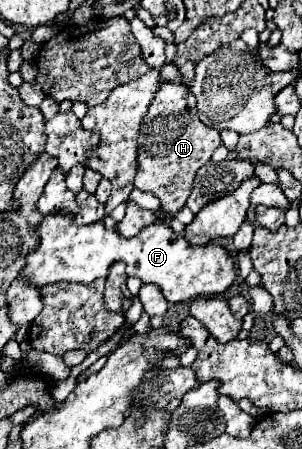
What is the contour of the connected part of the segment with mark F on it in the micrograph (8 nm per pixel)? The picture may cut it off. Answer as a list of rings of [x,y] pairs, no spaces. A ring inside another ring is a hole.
[[[48,213],[32,233],[38,237],[38,245],[26,255],[20,279],[34,287],[58,281],[90,283],[98,277],[106,277],[108,267],[114,261],[126,263],[128,277],[138,277],[142,283],[158,285],[164,299],[170,303],[224,293],[236,279],[234,263],[224,247],[190,247],[182,235],[162,223],[144,227],[136,237],[124,239],[114,229],[106,229],[102,221],[92,225],[74,225],[64,213]]]

